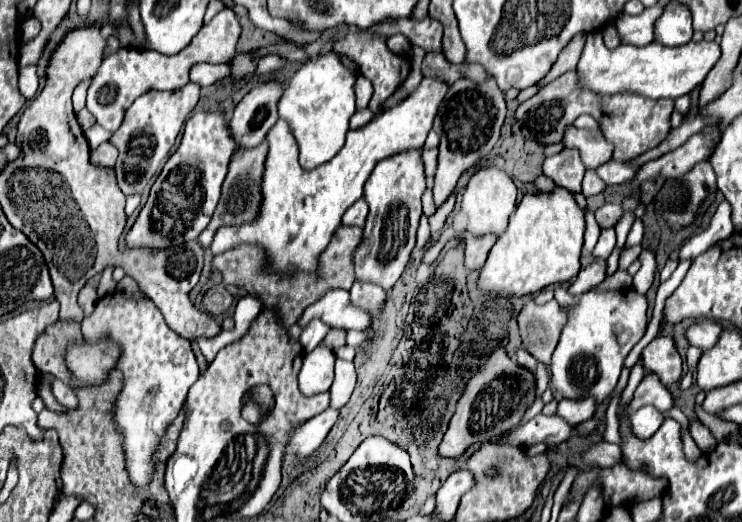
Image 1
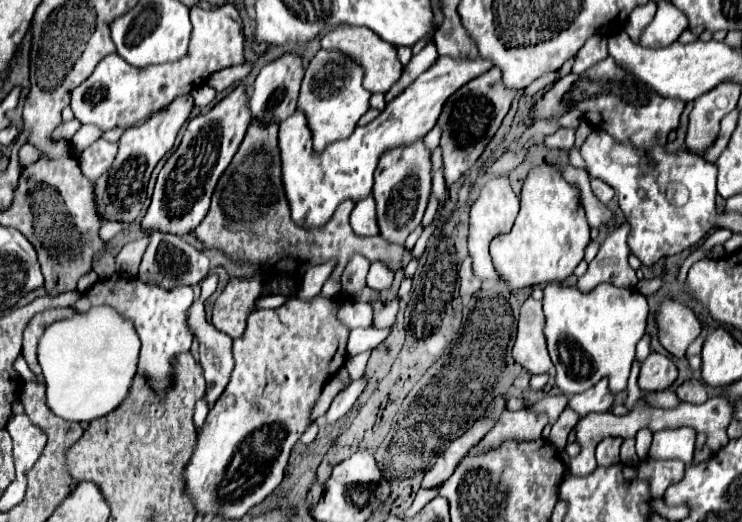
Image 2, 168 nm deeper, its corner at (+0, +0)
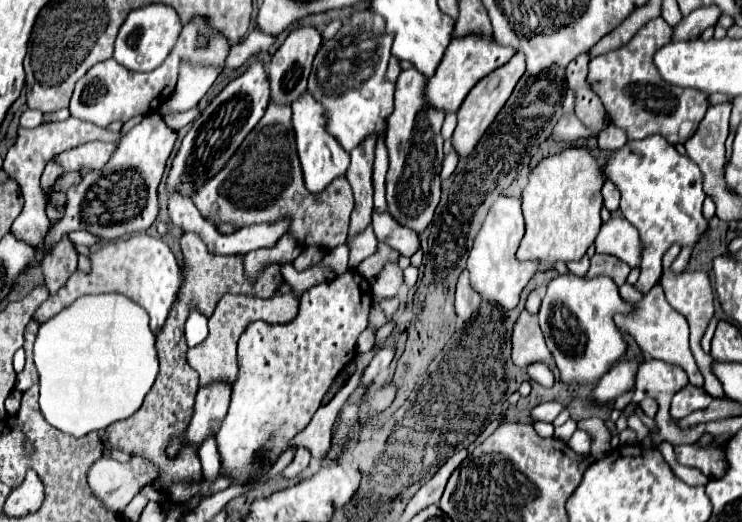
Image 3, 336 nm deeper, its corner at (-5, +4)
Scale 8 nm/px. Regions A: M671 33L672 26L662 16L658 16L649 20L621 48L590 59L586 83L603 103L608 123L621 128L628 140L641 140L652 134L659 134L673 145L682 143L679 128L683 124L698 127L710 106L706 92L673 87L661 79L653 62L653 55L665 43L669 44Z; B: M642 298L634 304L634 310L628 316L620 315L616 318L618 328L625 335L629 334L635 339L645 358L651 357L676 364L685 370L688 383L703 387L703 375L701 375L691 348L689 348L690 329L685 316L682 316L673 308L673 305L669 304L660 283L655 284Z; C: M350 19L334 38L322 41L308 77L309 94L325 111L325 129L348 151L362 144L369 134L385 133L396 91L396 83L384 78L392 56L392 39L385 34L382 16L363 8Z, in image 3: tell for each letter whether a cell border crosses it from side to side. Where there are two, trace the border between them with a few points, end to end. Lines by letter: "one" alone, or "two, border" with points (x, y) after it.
A: one
B: one
C: one

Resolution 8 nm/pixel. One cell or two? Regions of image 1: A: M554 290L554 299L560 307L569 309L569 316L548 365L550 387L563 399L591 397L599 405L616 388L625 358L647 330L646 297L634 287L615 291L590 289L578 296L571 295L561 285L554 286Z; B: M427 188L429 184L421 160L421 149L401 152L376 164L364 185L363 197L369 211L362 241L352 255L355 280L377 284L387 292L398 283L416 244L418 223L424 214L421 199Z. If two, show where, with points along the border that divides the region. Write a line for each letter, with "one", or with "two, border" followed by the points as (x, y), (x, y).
A: one
B: one

